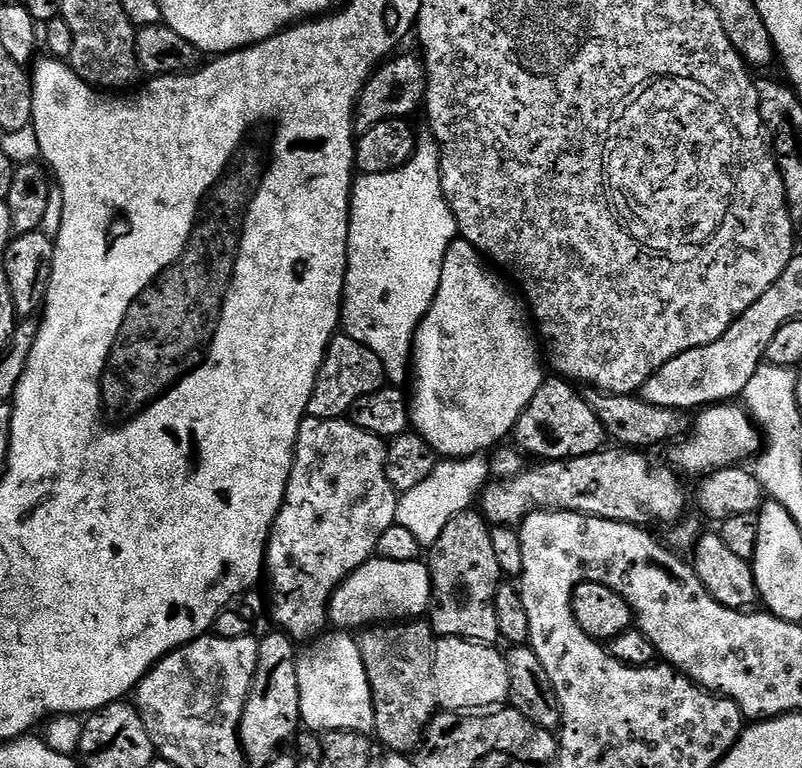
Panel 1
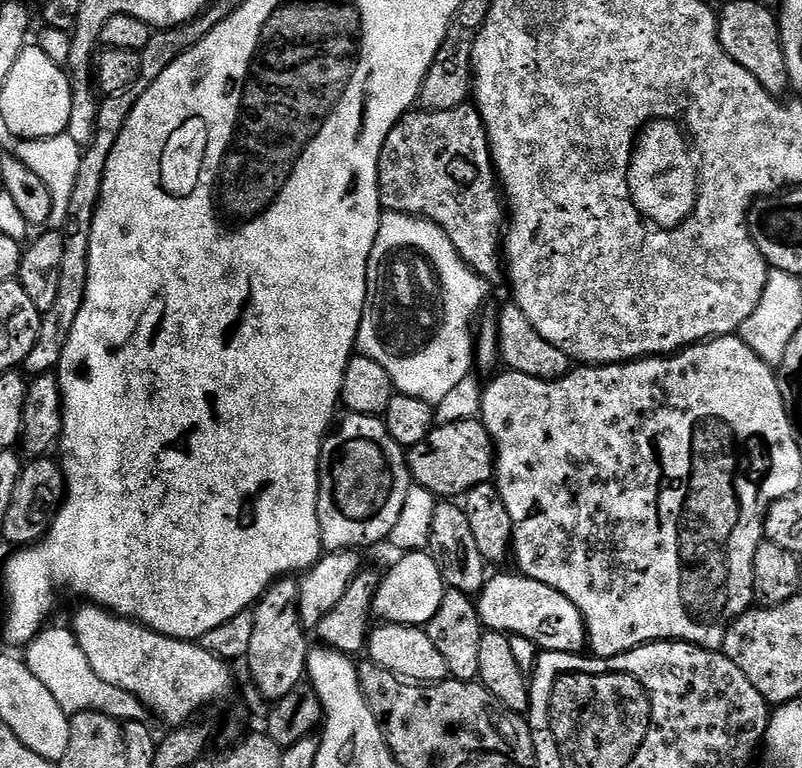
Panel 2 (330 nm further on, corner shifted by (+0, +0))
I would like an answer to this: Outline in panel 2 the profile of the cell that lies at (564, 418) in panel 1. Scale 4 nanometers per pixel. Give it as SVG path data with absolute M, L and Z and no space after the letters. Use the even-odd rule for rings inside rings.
M464 419L433 427L432 432L406 456L411 479L423 491L438 498L458 498L476 485L489 483L495 475L495 448L479 419Z

